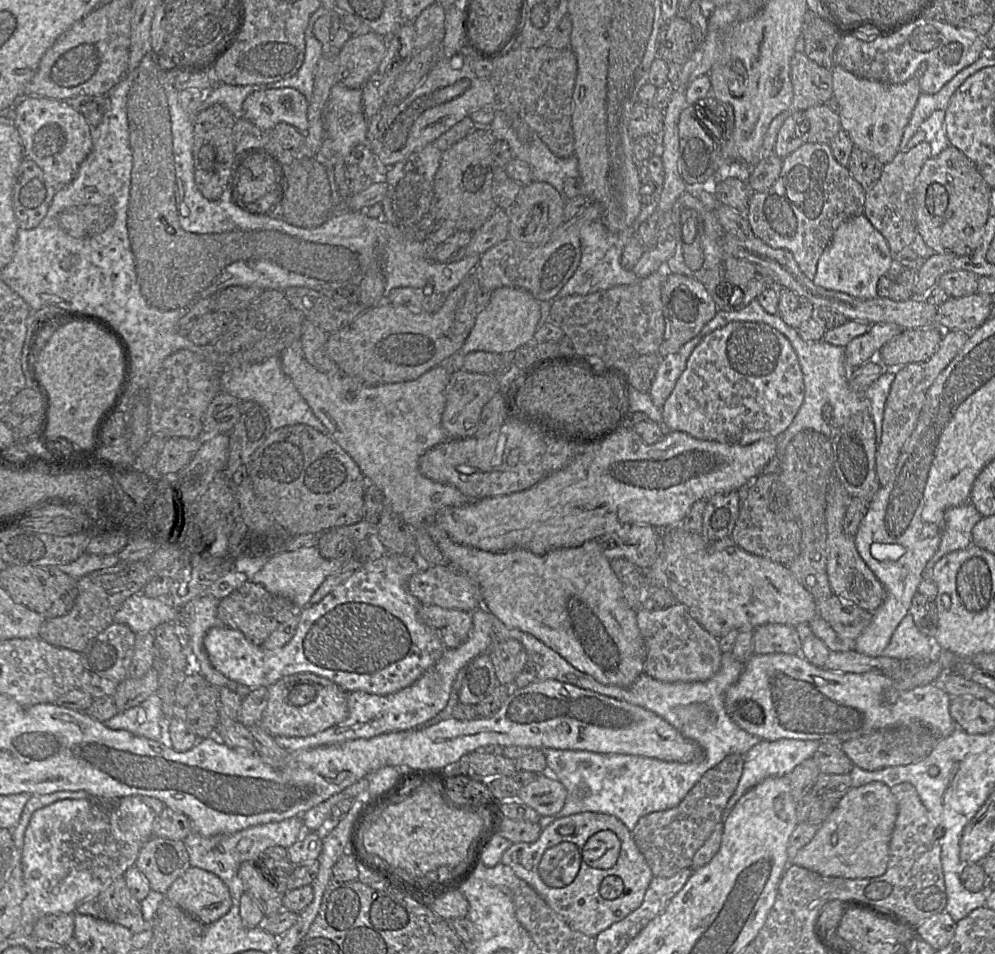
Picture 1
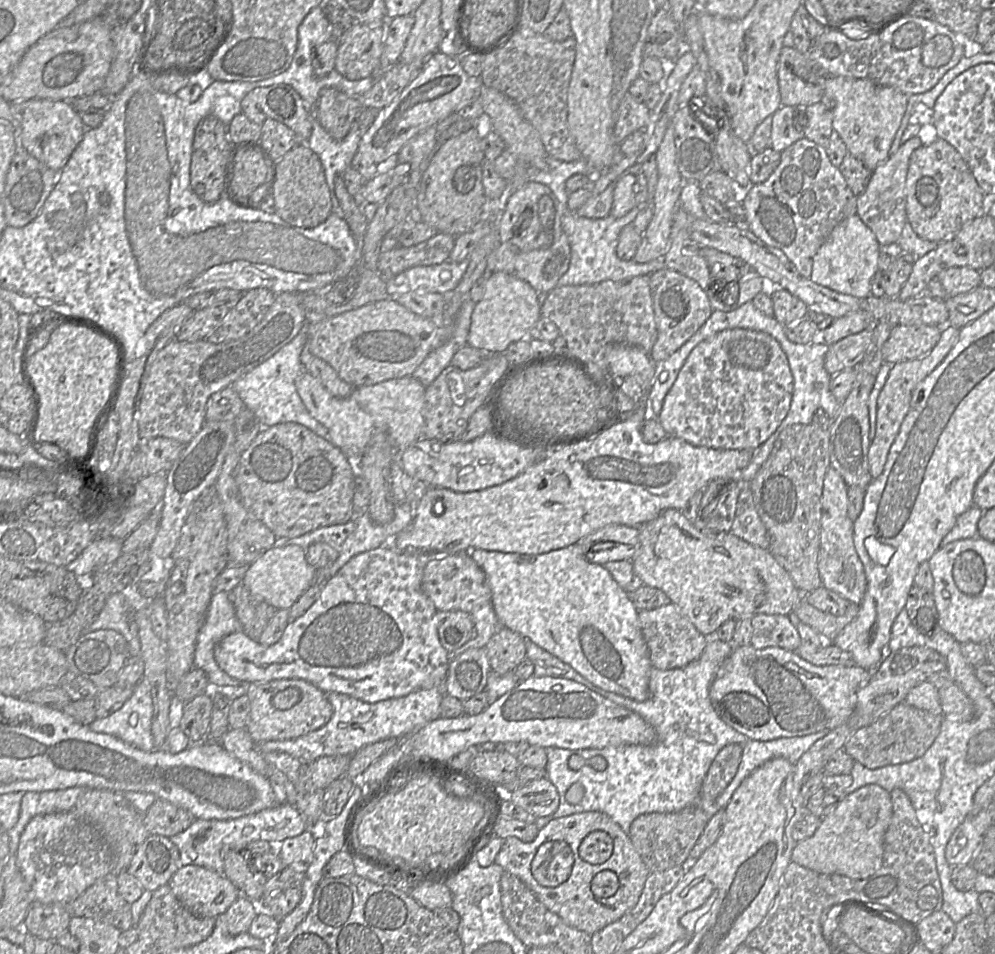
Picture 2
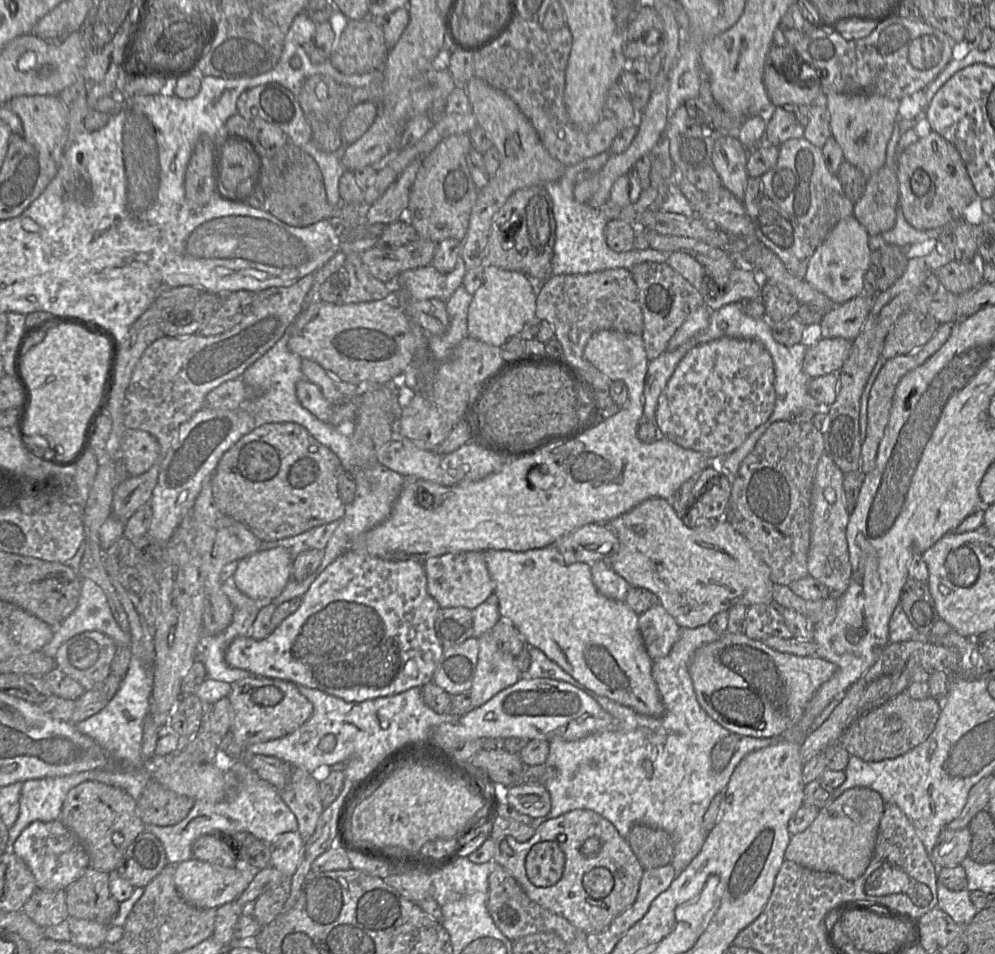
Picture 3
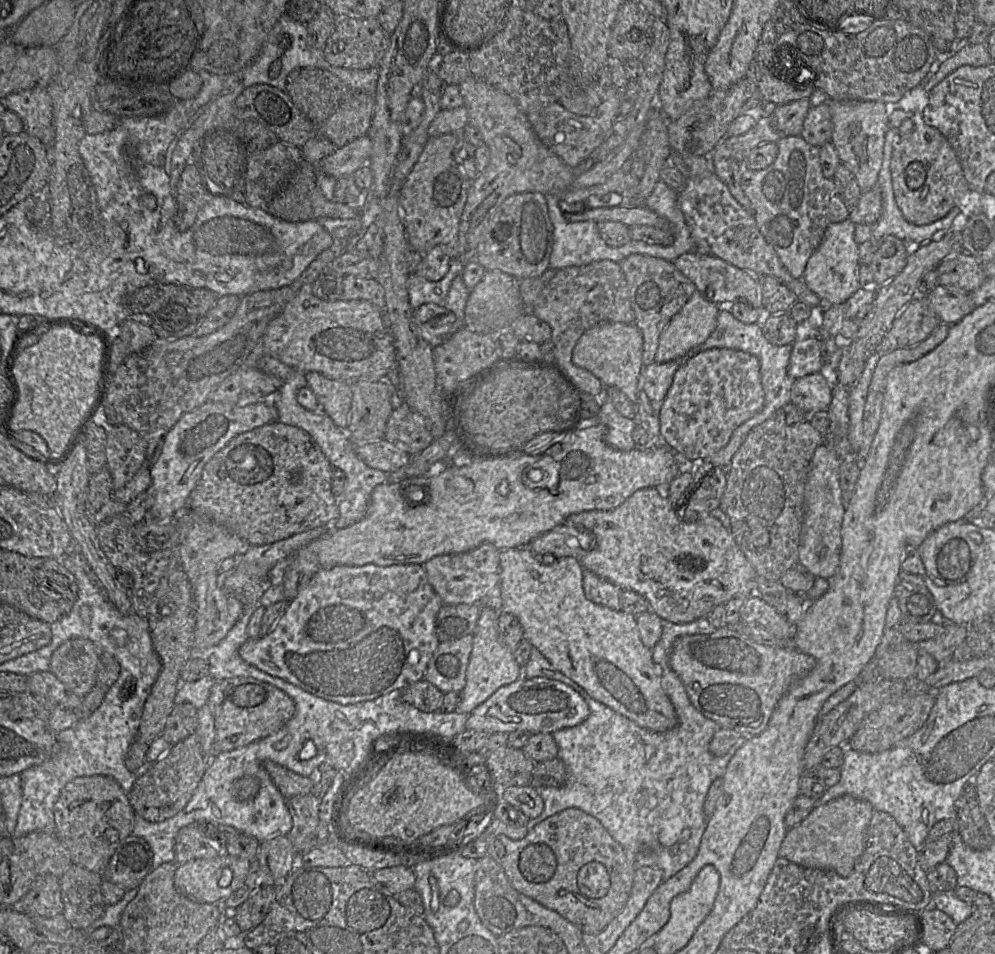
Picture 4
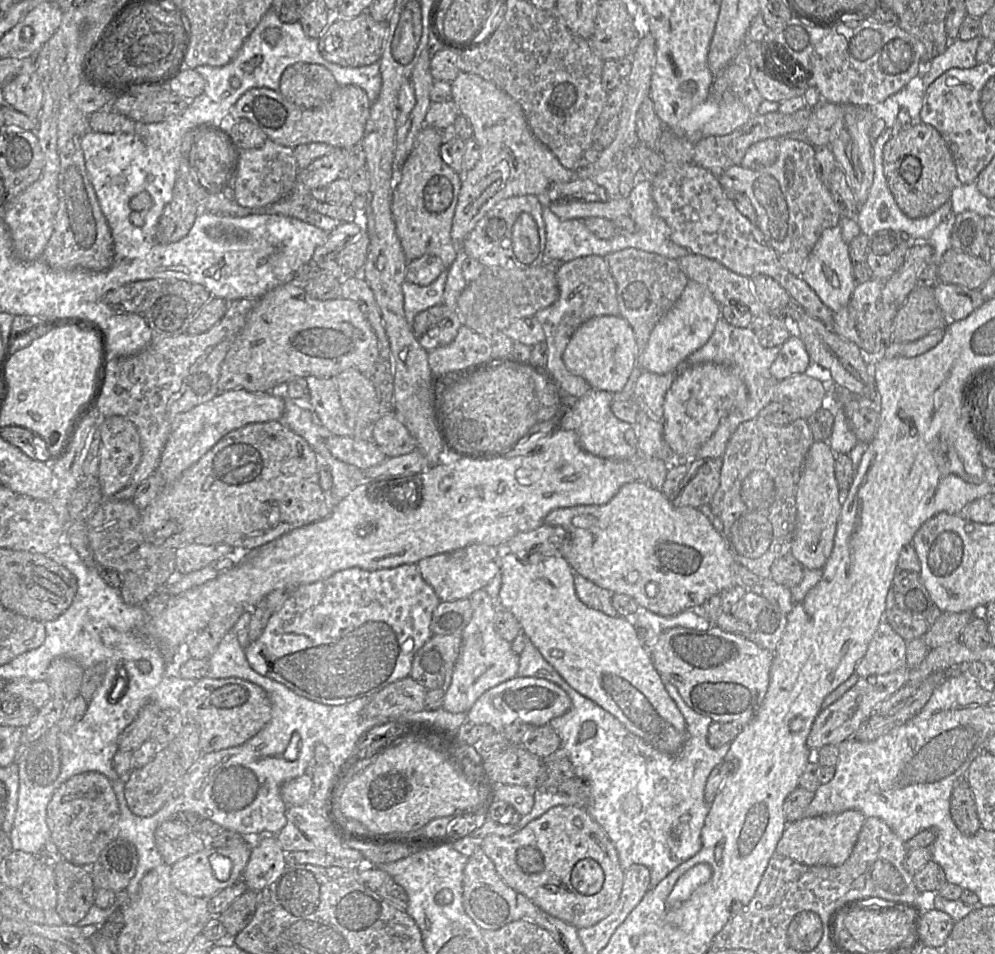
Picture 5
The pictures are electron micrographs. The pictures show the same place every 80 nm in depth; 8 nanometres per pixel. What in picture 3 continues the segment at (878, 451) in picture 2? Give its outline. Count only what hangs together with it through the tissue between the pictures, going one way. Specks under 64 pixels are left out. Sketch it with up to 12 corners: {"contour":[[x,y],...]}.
{"contour":[[940,324],[924,346],[886,360],[870,391],[861,472],[875,468],[893,398],[904,375],[946,343]]}

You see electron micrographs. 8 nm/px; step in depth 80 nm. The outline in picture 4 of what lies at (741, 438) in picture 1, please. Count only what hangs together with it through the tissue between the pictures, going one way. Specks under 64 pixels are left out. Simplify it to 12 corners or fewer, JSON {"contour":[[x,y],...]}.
{"contour":[[701,351],[674,374],[660,443],[697,464],[763,405],[757,357]]}

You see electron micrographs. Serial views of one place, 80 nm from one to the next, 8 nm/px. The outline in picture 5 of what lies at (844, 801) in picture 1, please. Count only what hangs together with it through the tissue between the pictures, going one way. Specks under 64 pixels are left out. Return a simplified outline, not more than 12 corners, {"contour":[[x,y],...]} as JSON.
{"contour":[[857,810],[788,823],[776,853],[840,866],[866,817]]}

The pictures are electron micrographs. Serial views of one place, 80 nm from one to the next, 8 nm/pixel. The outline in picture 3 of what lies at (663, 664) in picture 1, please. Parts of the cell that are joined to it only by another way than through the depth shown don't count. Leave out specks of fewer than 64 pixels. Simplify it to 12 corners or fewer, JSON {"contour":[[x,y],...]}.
{"contour":[[660,603],[638,616],[652,663],[681,629]]}

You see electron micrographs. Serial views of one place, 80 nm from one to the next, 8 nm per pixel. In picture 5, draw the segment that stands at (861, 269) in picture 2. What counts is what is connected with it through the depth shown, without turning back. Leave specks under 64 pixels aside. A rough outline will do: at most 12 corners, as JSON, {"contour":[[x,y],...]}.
{"contour":[[839,225],[825,229],[802,279],[833,312],[857,285]]}

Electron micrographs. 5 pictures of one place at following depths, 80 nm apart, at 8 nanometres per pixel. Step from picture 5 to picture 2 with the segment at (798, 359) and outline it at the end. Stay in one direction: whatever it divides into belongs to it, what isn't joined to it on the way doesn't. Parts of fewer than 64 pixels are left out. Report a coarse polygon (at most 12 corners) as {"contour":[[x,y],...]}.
{"contour":[[870,327],[830,345],[824,363],[836,374],[860,363]]}

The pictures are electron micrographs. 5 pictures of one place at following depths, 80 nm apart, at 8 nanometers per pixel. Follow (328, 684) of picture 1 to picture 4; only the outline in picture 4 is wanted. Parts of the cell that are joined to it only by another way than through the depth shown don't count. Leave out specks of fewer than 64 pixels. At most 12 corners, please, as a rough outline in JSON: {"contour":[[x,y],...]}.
{"contour":[[218,680],[214,752],[279,731],[296,712],[279,688]]}

